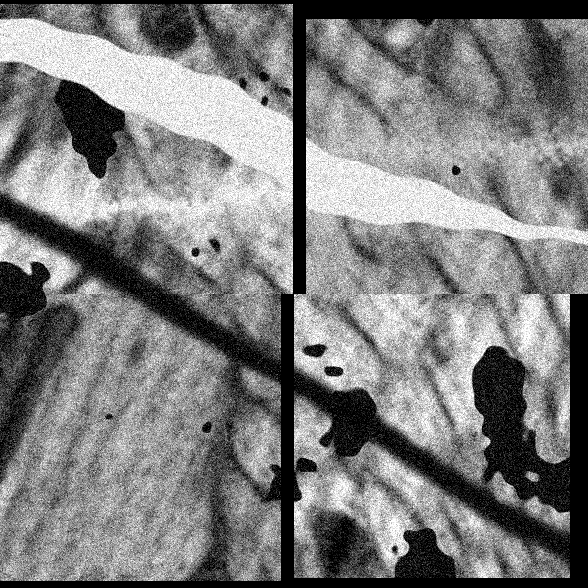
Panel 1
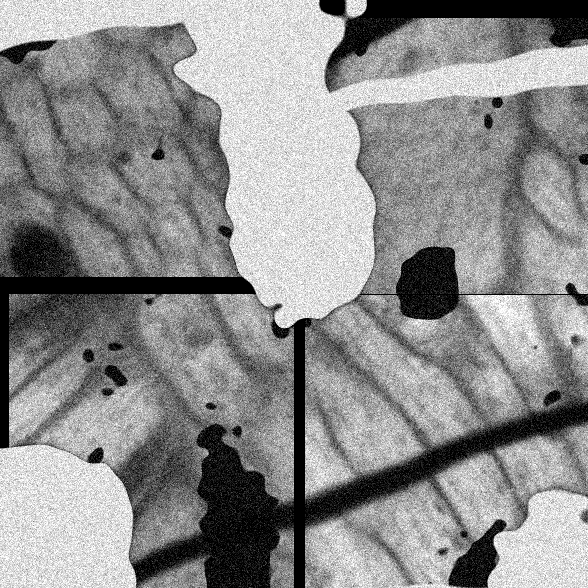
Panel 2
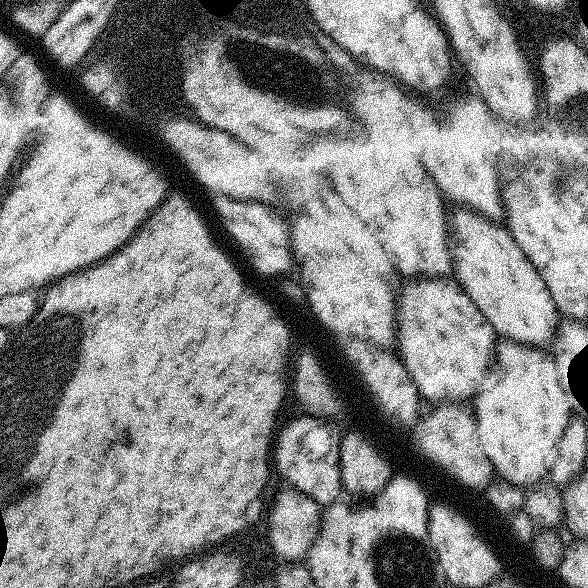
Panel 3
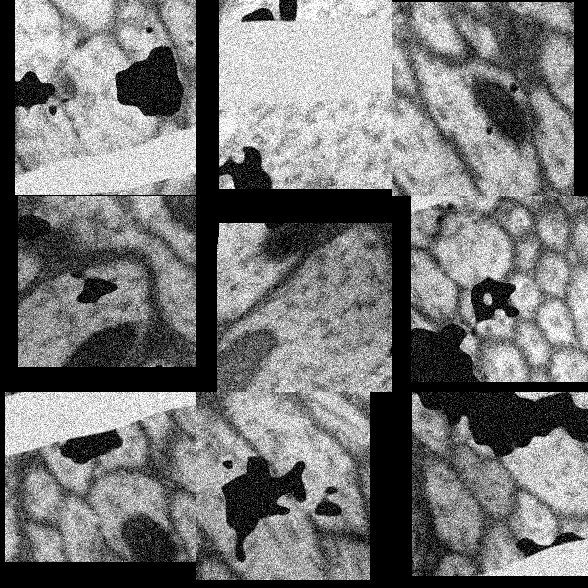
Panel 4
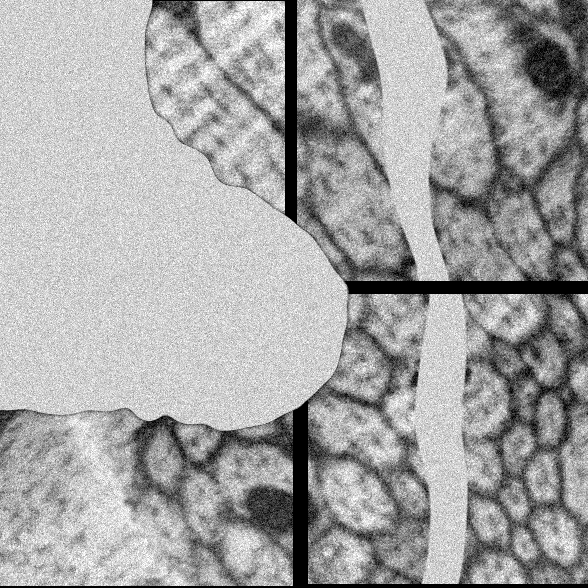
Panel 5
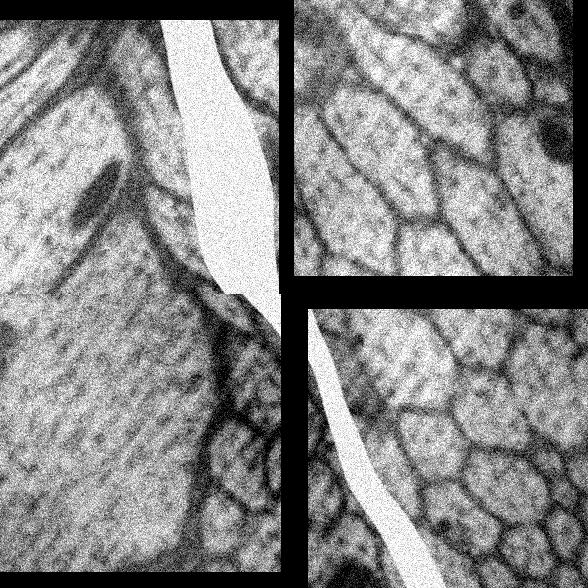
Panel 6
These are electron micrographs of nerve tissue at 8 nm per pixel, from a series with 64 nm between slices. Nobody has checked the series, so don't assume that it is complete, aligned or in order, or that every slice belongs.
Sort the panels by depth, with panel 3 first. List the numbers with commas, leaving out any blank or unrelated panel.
3, 6, 2, 1, 4, 5

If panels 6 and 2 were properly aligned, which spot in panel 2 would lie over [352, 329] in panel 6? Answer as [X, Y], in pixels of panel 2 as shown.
[321, 562]

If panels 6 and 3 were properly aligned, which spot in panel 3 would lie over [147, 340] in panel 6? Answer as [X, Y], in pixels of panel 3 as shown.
[210, 335]

